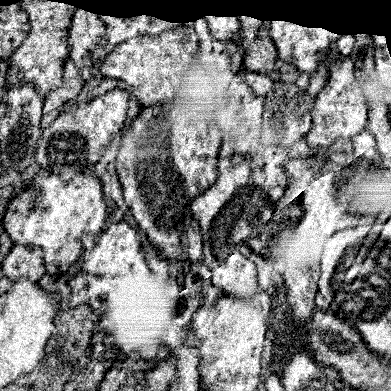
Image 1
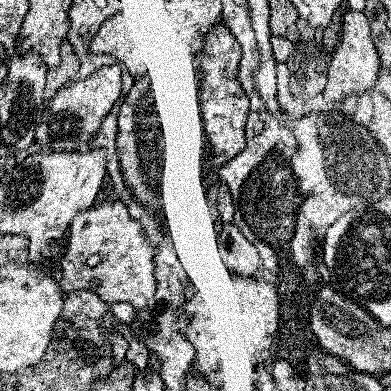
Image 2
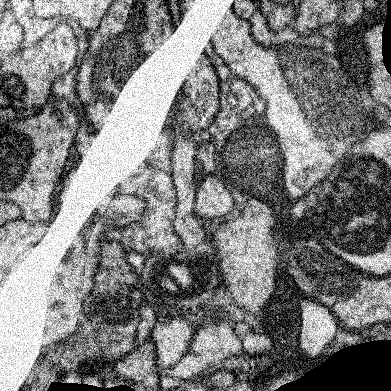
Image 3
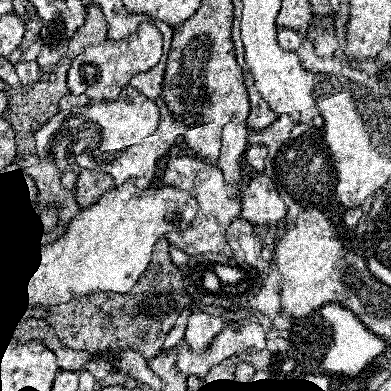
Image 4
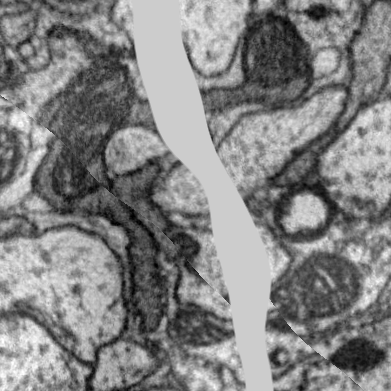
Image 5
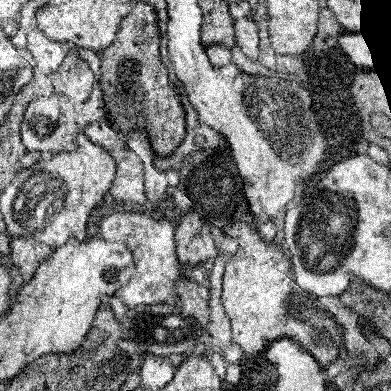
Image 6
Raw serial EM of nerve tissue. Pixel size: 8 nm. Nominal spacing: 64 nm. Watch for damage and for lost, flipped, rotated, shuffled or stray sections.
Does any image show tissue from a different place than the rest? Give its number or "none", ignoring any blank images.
5

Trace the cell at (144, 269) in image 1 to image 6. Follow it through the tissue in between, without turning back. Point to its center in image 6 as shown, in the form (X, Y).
(152, 242)

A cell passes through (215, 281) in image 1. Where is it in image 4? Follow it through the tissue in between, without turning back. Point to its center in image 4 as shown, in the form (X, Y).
(261, 206)

